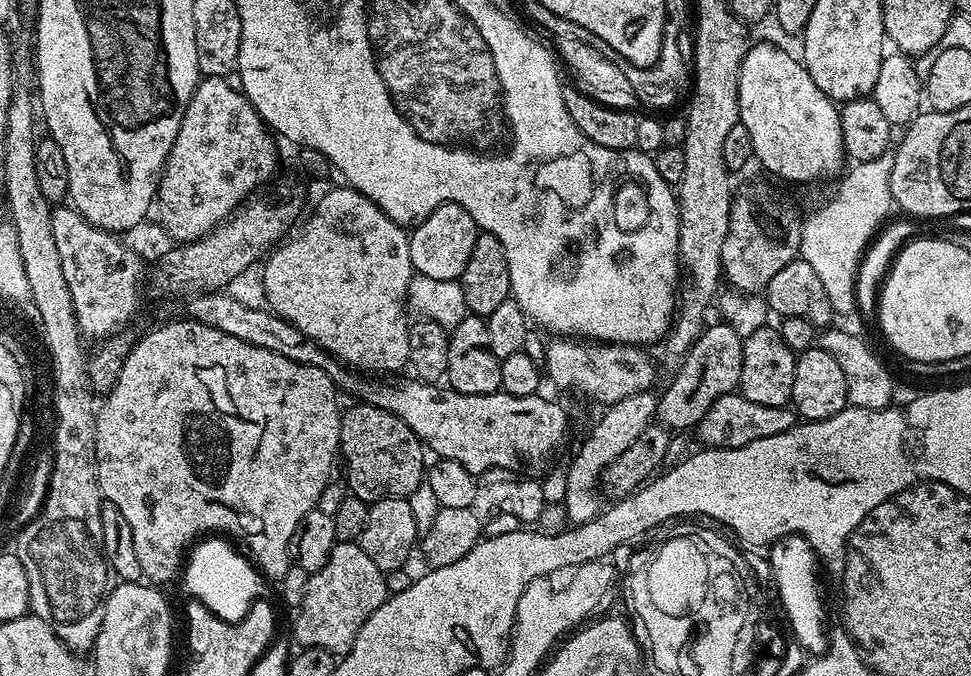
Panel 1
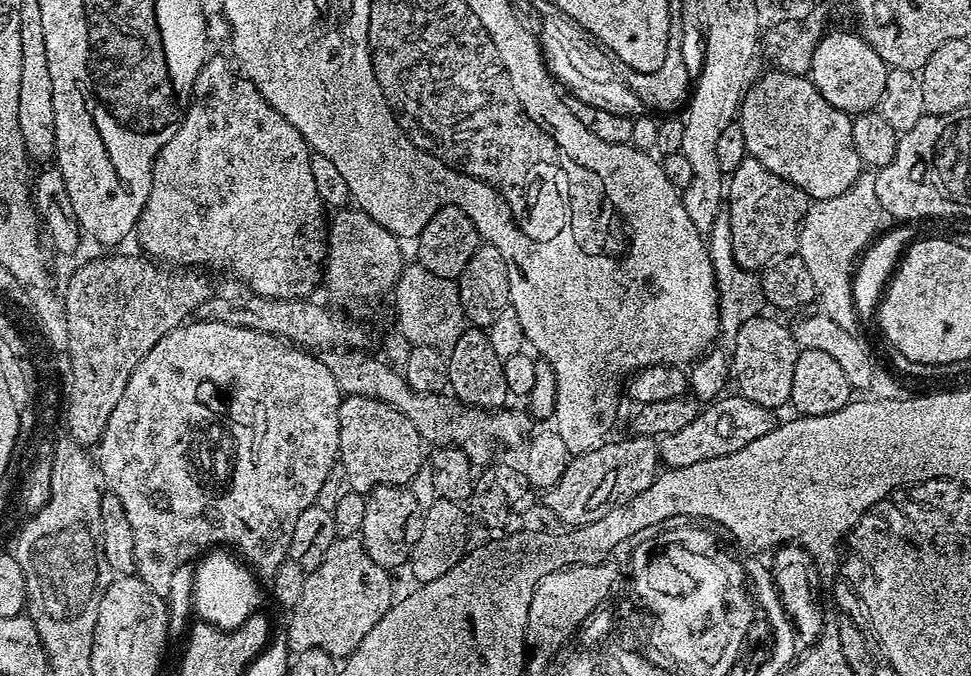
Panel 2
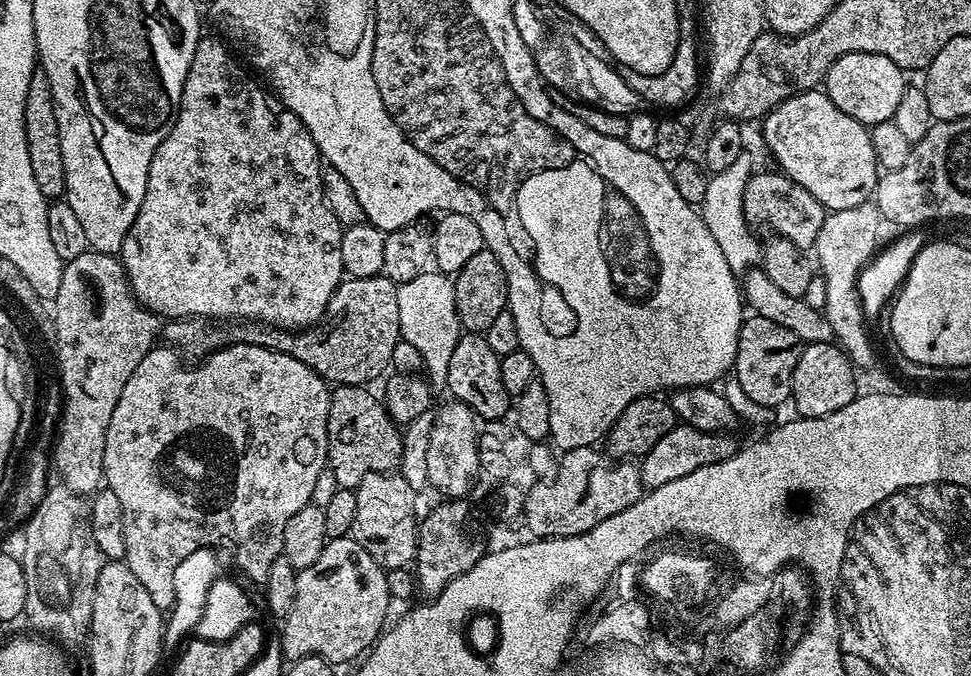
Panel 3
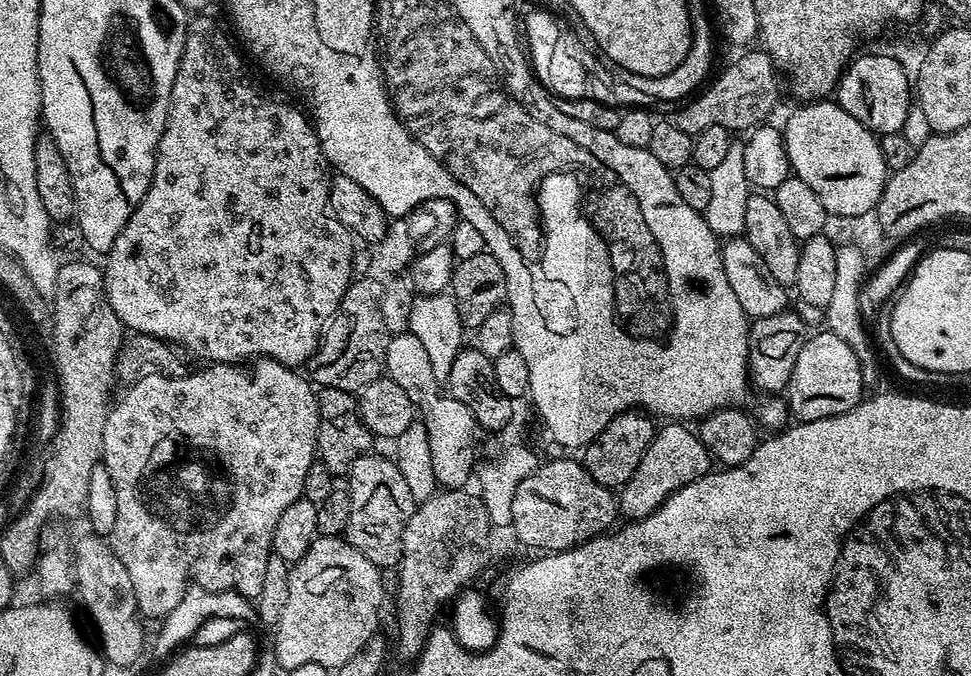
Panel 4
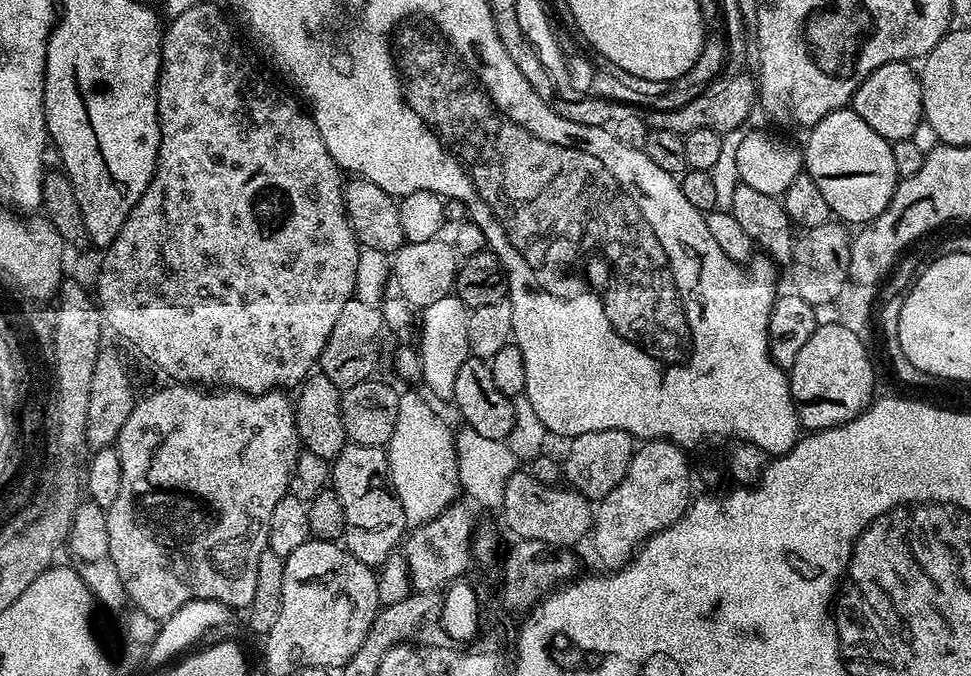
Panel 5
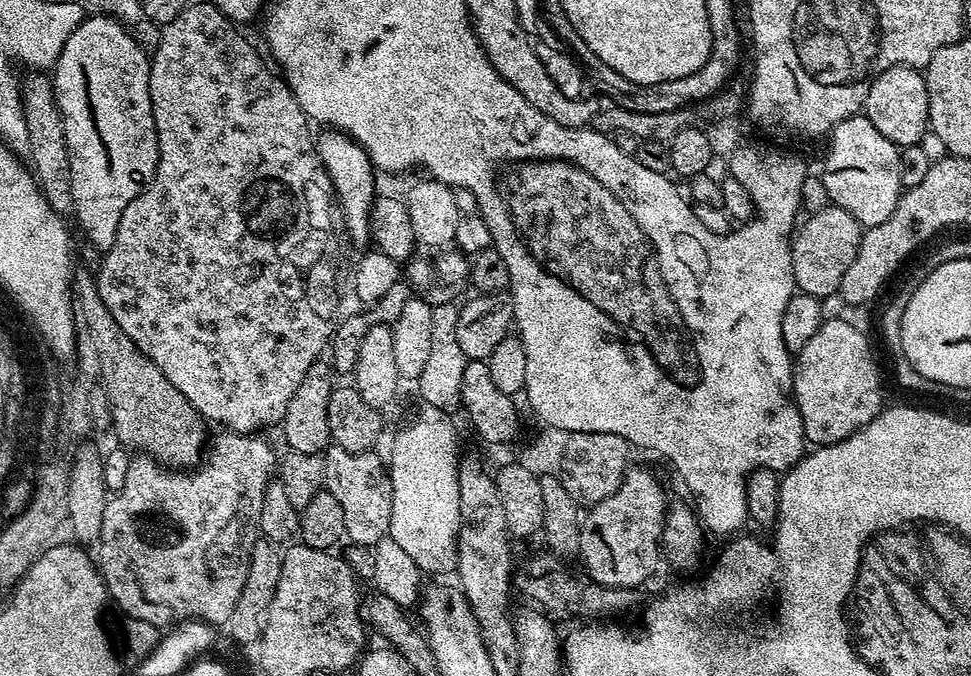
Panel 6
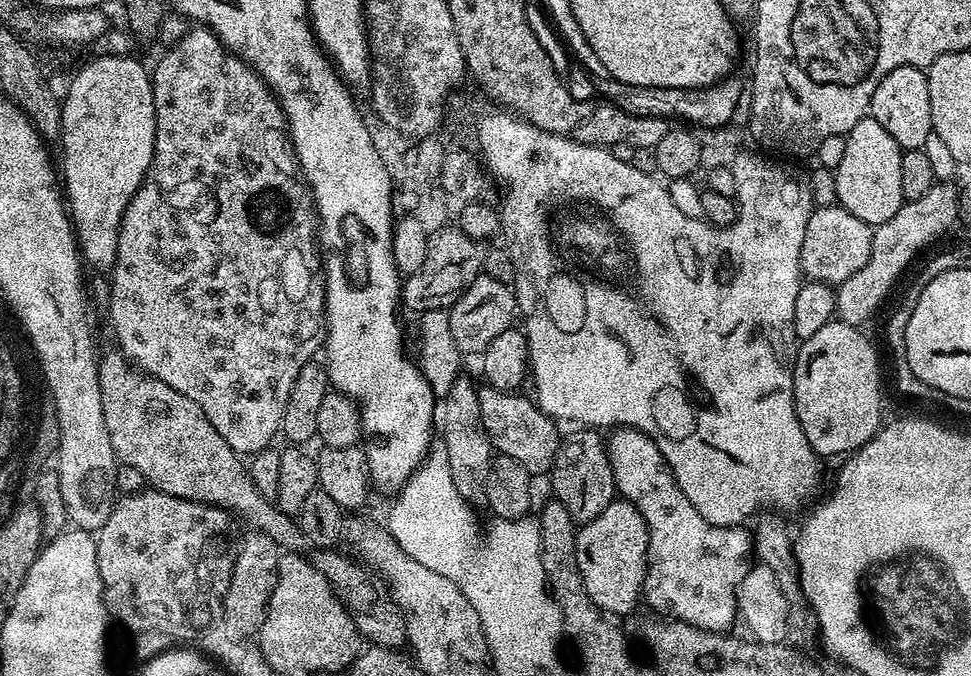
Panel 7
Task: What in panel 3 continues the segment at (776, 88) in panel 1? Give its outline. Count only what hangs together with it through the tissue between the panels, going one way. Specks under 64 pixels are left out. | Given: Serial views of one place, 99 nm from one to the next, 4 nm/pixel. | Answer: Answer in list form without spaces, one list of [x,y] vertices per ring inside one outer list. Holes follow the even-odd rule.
[[[822,90],[799,92],[777,104],[767,116],[763,117],[764,140],[777,160],[779,171],[789,176],[798,186],[810,190],[814,198],[818,198],[820,205],[828,212],[850,210],[859,204],[869,203],[875,193],[878,179],[878,165],[874,158],[874,146],[870,146],[870,131],[860,124],[850,114],[842,114],[834,102]]]

